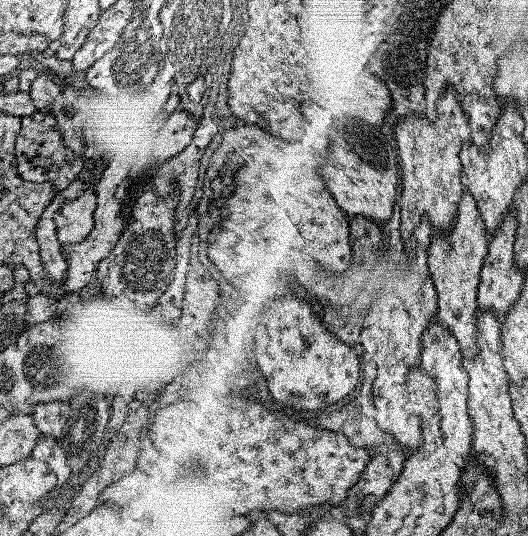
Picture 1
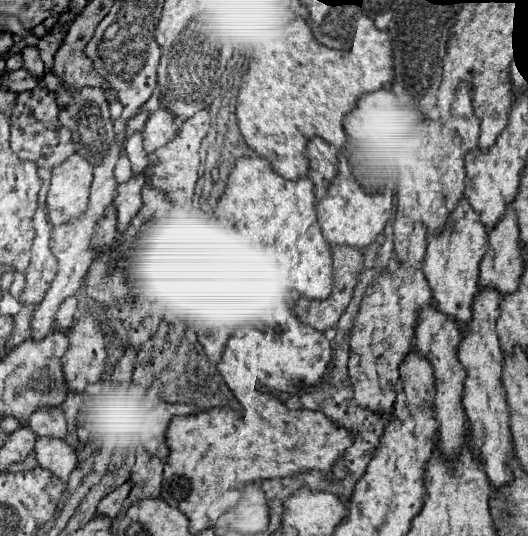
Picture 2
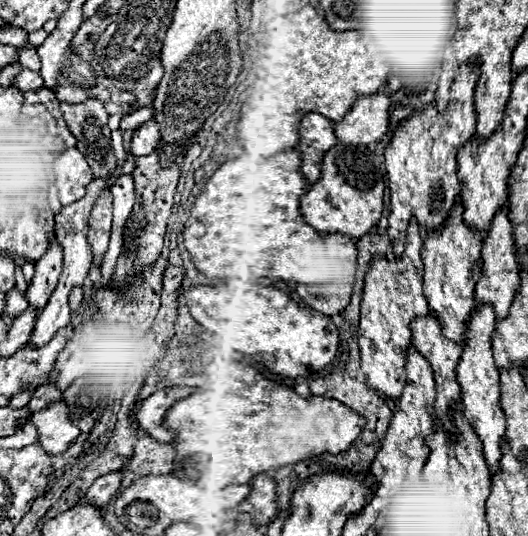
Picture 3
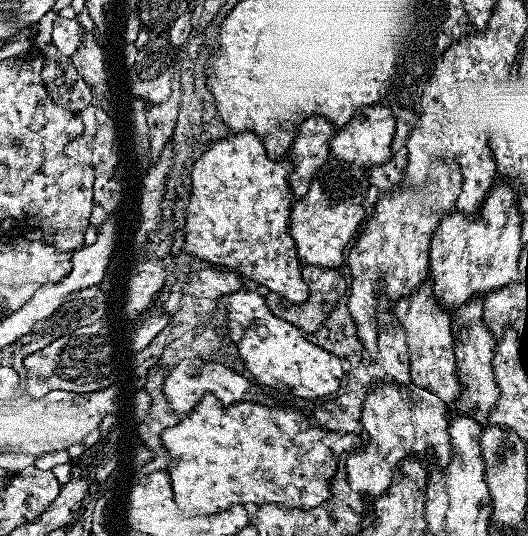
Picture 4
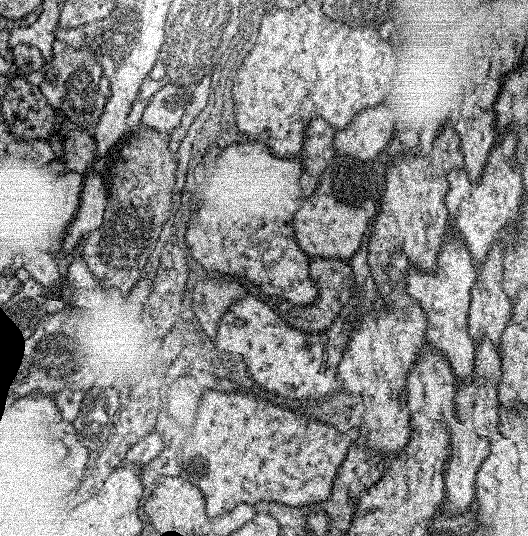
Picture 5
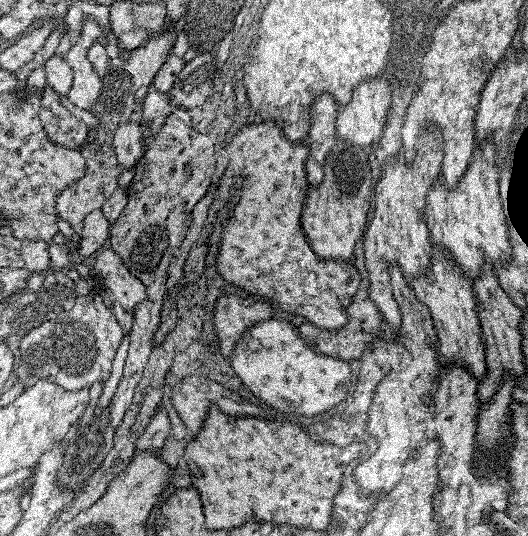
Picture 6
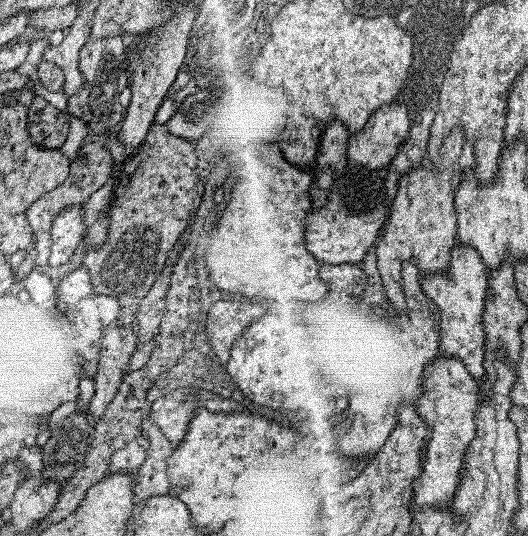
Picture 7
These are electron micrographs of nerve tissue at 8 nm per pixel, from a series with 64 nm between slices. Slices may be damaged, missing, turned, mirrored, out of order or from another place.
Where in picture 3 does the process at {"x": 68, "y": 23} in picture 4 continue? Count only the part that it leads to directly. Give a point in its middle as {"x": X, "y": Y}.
{"x": 28, "y": 58}

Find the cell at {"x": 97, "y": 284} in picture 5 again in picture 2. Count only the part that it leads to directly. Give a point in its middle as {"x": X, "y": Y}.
{"x": 86, "y": 362}

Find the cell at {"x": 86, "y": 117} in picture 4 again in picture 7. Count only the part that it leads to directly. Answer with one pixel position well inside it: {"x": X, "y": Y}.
{"x": 91, "y": 169}

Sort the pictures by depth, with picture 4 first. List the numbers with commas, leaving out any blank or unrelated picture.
4, 6, 7, 5, 1, 2, 3

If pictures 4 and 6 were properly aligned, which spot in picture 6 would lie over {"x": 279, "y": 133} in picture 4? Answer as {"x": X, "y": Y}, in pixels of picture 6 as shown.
{"x": 300, "y": 118}

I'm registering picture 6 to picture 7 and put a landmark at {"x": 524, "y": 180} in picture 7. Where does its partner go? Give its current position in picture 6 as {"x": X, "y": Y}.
{"x": 488, "y": 166}

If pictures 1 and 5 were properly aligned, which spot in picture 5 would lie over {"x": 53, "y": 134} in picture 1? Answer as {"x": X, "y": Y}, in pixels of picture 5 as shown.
{"x": 38, "y": 98}

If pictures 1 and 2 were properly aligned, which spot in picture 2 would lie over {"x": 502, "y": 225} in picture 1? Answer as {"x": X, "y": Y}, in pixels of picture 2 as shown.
{"x": 500, "y": 232}

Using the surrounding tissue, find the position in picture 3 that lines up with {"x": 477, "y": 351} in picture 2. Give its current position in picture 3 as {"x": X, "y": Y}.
{"x": 478, "y": 379}

